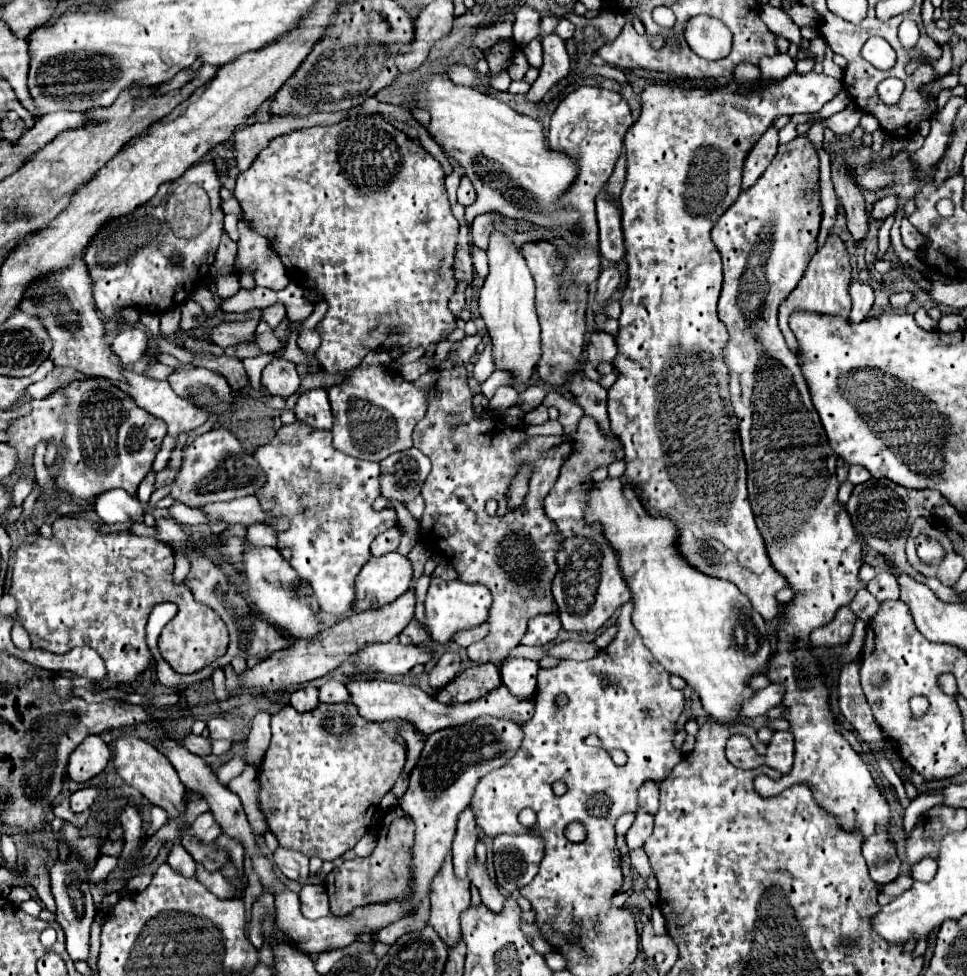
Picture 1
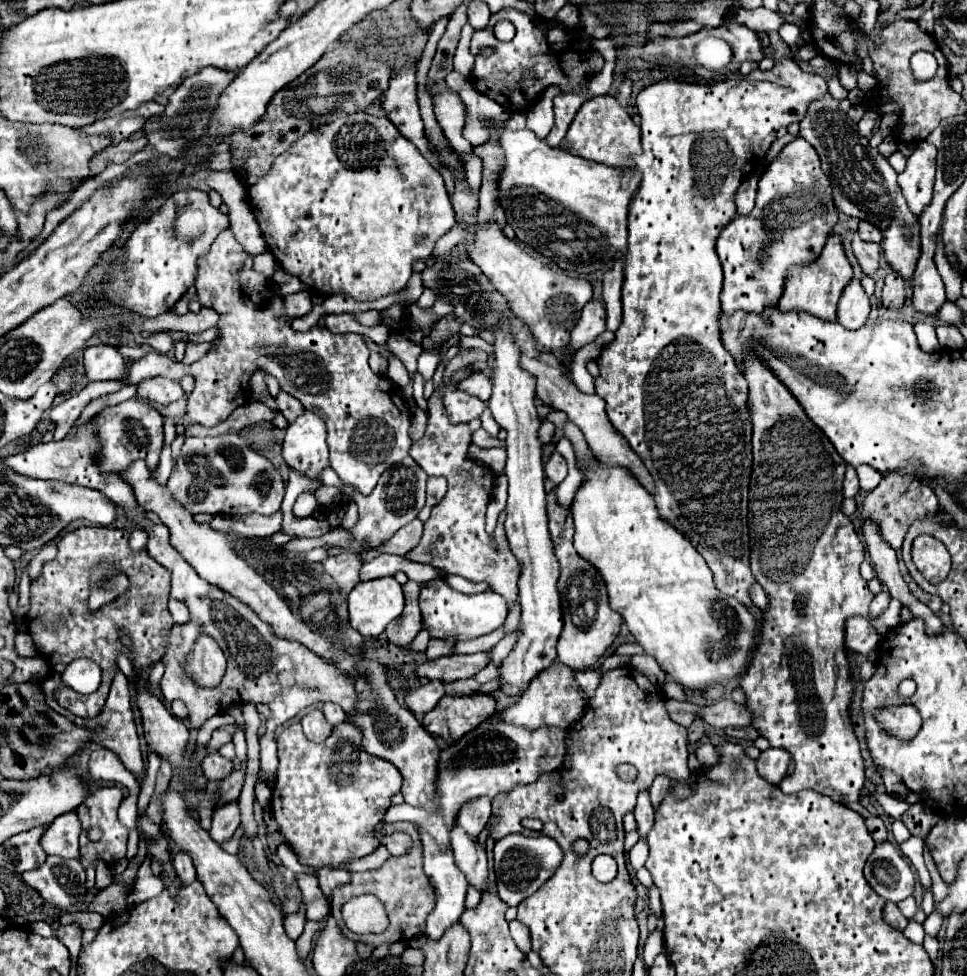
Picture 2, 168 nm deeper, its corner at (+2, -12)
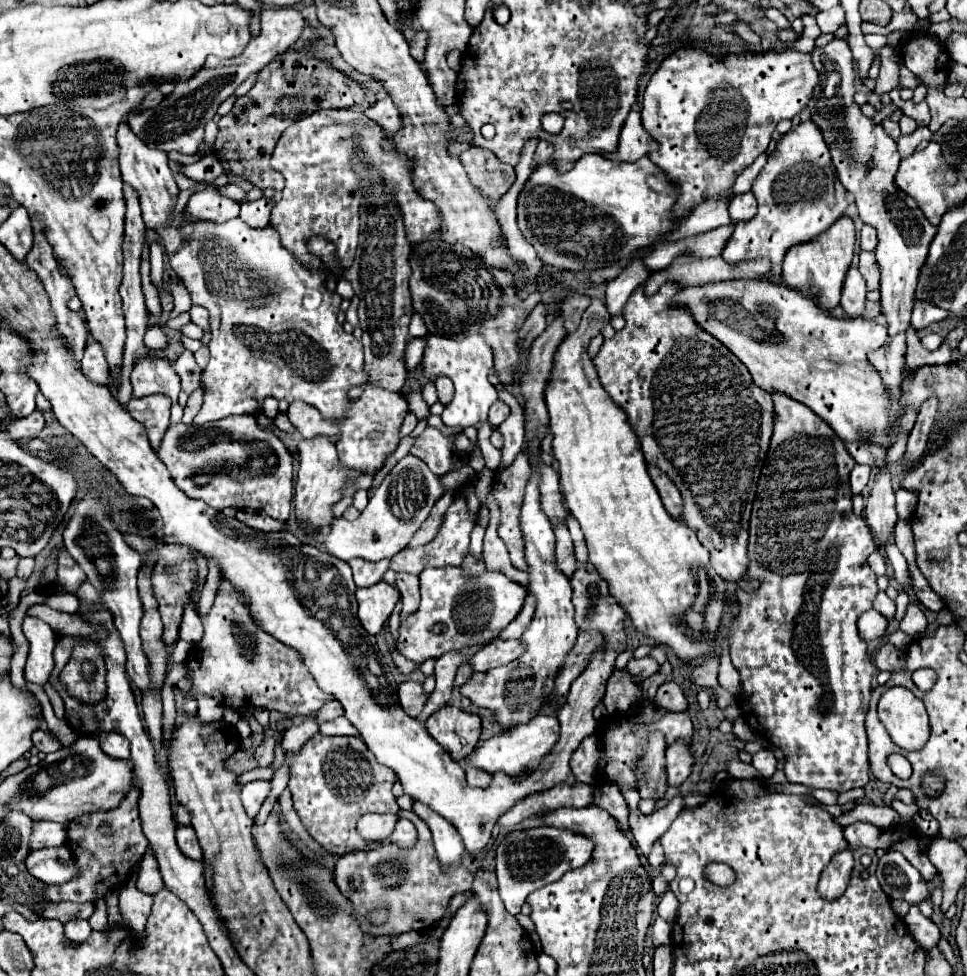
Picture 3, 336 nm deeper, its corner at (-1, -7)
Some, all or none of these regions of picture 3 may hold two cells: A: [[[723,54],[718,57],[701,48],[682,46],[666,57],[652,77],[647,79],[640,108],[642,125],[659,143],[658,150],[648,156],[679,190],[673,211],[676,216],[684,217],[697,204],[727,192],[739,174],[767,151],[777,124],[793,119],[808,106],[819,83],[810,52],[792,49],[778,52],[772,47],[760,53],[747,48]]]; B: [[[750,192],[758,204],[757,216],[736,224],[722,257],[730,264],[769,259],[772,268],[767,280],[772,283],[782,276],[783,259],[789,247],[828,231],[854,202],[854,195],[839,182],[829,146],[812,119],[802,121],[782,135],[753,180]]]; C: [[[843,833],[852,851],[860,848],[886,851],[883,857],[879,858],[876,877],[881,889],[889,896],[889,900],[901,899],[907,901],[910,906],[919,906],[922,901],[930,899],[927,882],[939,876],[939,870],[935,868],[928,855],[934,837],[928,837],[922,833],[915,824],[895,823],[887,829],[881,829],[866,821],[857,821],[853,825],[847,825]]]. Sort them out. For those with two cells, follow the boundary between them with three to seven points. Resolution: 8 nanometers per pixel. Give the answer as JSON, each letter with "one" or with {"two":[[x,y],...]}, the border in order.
{"A":"one","B":"one","C":{"two":[[886,852],[891,849],[900,852],[918,870],[926,882]]}}

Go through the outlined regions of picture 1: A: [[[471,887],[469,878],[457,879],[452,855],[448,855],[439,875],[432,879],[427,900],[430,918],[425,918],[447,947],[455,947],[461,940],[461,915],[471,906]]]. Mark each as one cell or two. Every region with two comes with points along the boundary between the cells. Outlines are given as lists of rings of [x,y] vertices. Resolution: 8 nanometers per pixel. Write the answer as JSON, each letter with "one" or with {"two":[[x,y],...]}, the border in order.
{"A":"one"}

